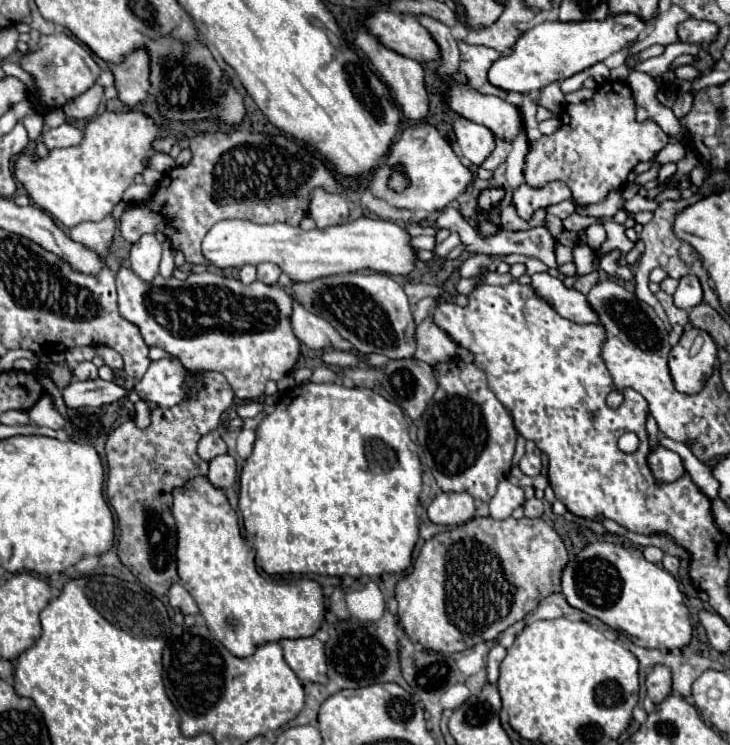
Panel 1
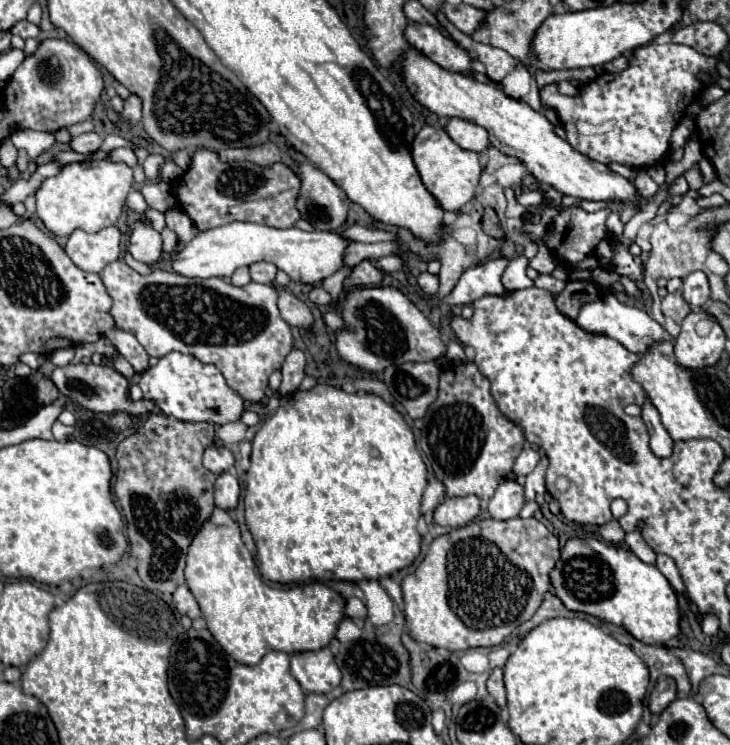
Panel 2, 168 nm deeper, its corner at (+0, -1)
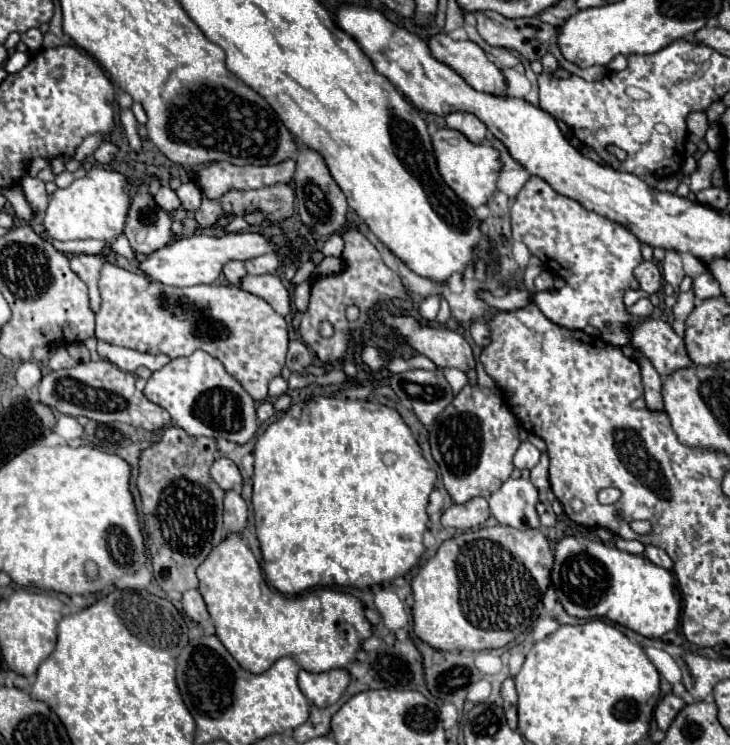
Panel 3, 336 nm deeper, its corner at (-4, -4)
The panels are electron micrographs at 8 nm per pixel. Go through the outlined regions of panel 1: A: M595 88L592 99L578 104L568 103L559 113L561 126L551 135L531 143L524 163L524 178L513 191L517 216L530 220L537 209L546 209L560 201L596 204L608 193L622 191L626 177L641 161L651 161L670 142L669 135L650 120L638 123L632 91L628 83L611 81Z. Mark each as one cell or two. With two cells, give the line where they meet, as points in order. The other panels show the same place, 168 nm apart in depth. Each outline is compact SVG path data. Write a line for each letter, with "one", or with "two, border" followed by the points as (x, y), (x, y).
A: two, border (524, 182), (532, 187), (538, 187), (550, 180), (562, 180), (571, 190), (573, 200)

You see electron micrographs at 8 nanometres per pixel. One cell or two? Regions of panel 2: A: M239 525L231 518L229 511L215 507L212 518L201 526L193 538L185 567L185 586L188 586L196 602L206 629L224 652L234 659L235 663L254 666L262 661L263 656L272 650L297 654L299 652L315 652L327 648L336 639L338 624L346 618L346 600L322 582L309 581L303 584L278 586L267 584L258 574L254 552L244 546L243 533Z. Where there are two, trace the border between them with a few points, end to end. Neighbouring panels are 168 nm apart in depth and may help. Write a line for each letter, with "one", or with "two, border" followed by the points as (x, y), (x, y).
A: one

